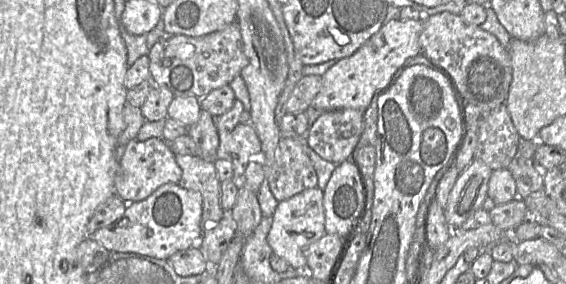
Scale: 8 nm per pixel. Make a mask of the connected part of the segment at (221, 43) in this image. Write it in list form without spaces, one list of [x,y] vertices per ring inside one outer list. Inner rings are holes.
[[[237,21],[202,37],[169,36],[158,61],[150,63],[150,80],[168,88],[175,97],[202,99],[215,89],[230,85],[247,65],[244,44]]]

